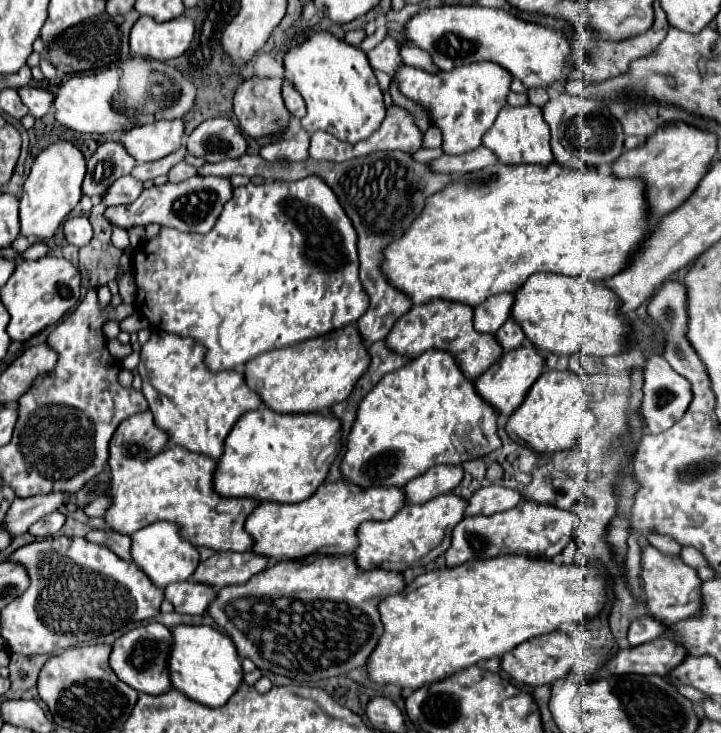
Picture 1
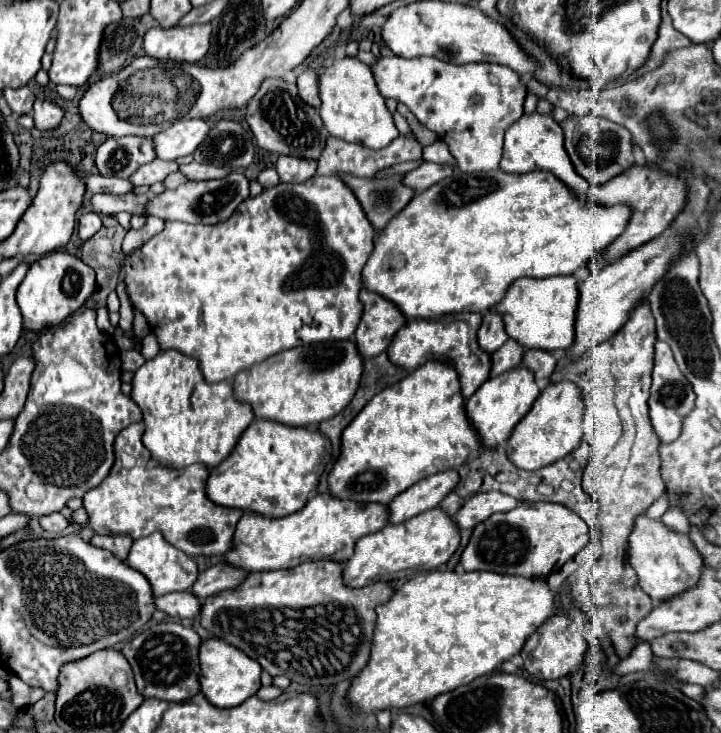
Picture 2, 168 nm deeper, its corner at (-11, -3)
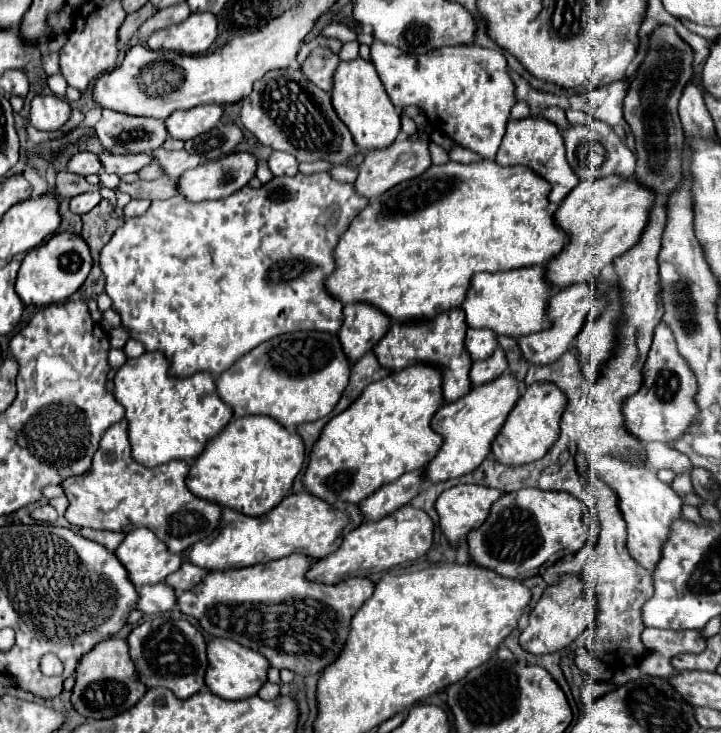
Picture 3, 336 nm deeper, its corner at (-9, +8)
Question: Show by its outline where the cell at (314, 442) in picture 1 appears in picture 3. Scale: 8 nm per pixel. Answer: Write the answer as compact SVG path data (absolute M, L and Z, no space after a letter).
M244 416L230 420L228 426L218 436L208 440L202 454L190 466L186 486L194 496L214 502L218 506L232 508L246 516L264 516L266 512L270 512L270 508L282 502L284 496L290 494L292 482L300 472L302 464L304 464L304 442L298 434L278 426L278 422L270 420L268 416Z

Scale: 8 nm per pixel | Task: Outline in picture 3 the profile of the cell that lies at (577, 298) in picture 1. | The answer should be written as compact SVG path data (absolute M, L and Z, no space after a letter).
M542 266L516 268L496 274L478 272L470 280L470 288L460 308L464 310L466 324L470 328L478 328L478 330L488 328L496 334L520 338L550 326L550 318L546 316L546 304L550 296L552 296L552 286L544 280Z

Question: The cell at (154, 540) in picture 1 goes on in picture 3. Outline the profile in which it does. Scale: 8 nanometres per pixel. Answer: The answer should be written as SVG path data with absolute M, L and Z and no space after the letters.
M146 528L130 530L114 554L126 568L128 578L136 588L162 582L182 564L182 556L168 552L154 532Z

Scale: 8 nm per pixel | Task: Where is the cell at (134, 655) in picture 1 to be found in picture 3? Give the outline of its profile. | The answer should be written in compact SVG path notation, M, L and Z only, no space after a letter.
M154 616L130 632L128 644L140 680L148 688L156 688L156 686L168 688L180 700L186 700L204 688L204 674L208 668L206 642L190 622L168 616Z

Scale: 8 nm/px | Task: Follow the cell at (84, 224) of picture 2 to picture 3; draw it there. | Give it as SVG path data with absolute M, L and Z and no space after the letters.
M84 192L84 194L78 194L78 196L74 196L72 200L70 200L70 210L74 212L74 214L86 214L86 212L90 212L96 204L100 204L100 200L102 200L102 196L100 196L100 192Z

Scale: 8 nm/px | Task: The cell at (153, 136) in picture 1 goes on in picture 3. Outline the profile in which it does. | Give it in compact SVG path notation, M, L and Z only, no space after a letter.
M206 104L196 106L190 110L178 110L172 112L172 116L166 118L168 134L176 140L190 140L202 132L212 130L224 116L224 106L218 104Z

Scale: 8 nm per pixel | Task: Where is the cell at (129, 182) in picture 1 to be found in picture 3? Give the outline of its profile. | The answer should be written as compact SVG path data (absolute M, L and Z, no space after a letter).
M76 152L70 160L68 160L68 172L80 174L80 176L88 176L88 174L98 174L102 170L102 164L98 162L98 156L92 152L86 152L82 156L82 152Z

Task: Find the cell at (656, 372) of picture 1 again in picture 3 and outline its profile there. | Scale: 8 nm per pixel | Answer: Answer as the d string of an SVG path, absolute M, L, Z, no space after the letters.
M660 322L654 330L654 342L644 366L644 382L636 394L630 396L630 400L624 400L622 406L622 418L624 428L638 438L640 442L672 442L678 440L692 420L698 416L698 404L696 404L696 374L690 370L686 360L680 356L676 340L672 330L666 322Z

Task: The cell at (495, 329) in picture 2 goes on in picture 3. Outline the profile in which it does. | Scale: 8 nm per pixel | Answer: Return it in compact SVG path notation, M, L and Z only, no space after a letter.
M468 328L468 332L466 332L466 350L468 350L472 362L490 358L496 348L498 348L498 342L496 342L496 336L492 332L482 332L482 330Z

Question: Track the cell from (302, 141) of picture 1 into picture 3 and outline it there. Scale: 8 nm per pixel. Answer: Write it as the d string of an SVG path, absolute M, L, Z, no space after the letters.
M272 152L268 158L268 166L274 176L296 176L298 174L298 162L294 156L286 152Z

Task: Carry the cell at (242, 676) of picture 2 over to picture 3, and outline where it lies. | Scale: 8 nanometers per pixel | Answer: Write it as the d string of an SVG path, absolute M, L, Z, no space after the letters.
M214 638L208 644L208 670L206 670L206 686L224 700L244 700L254 694L266 684L268 680L270 662L260 654L246 646L240 646L234 640Z

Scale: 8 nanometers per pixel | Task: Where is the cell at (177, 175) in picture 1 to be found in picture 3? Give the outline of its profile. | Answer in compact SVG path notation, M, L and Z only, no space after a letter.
M146 164L144 168L140 168L138 170L138 176L140 176L140 180L156 180L158 176L162 176L164 172L162 172L162 168L158 168L158 164Z

